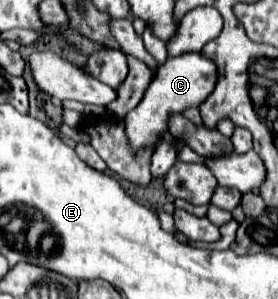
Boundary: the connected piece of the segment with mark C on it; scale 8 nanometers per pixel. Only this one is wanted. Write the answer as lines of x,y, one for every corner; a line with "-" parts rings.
201,51
199,53
185,53
179,57
169,57
165,65
161,65
155,71
155,77
145,91
141,103
127,113
125,117
125,133
133,145
133,149
139,147
149,147
155,145
161,139
161,133
167,131
165,121
169,119
171,113
181,113
189,107
199,107
209,93
213,93
217,83
217,65
207,59

